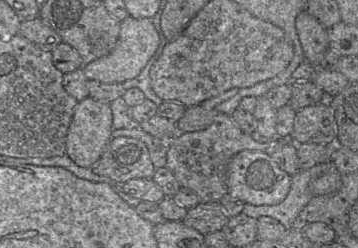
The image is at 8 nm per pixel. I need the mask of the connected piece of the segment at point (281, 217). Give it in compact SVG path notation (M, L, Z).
M331 161L317 164L309 169L299 169L291 176L291 185L286 197L278 204L244 205L242 213L252 218L268 216L279 221L285 228L293 228L295 220L308 204L312 194L312 181L329 170L335 169Z

